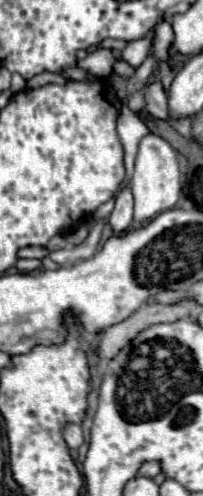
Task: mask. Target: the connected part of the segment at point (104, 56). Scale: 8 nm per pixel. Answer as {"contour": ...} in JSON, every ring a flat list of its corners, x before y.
{"contour":[[100,48,92,54,88,54,84,60,78,62,78,66,90,74,96,74,98,78,108,78,112,74,112,66,114,66,114,56,110,50]]}

